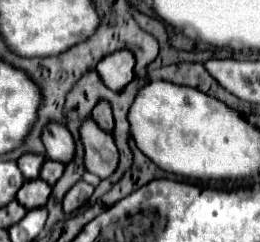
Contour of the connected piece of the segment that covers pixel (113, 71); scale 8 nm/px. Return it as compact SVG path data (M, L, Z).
M114 51L96 65L102 81L112 91L122 91L134 79L134 55L132 51Z

